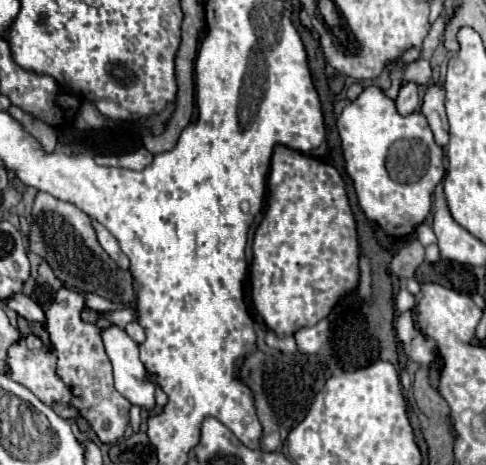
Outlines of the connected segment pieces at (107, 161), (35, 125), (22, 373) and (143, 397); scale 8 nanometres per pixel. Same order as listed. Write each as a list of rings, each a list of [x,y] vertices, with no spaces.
[[[138,148],[128,154],[120,156],[96,156],[98,164],[104,166],[120,166],[120,168],[130,168],[130,170],[142,170],[152,162],[152,154],[146,148]]]
[[[10,106],[10,108],[8,108],[8,114],[10,114],[14,120],[18,120],[18,122],[22,124],[22,128],[24,128],[26,132],[30,132],[30,136],[34,136],[34,138],[42,144],[42,148],[46,148],[46,152],[54,152],[54,150],[56,150],[56,130],[54,130],[54,128],[46,126],[46,124],[40,122],[40,120],[32,120],[26,112],[22,112],[22,110],[16,108],[16,106]]]
[[[32,332],[30,334],[22,334],[22,344],[14,344],[14,348],[10,348],[10,352],[8,352],[6,376],[16,380],[18,384],[26,386],[28,390],[32,390],[48,406],[66,404],[68,408],[74,408],[72,406],[70,386],[58,376],[56,362],[58,362],[58,356],[54,356],[54,350],[46,348],[44,342],[36,334],[32,334]]]
[[[116,324],[102,328],[102,340],[114,368],[116,390],[140,408],[154,408],[156,384],[146,376],[144,364],[138,356],[138,344]]]

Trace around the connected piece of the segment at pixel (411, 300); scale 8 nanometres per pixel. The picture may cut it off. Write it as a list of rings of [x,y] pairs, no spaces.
[[[402,288],[396,296],[396,310],[406,312],[406,310],[412,310],[414,306],[416,306],[416,296],[410,294],[406,288]]]

